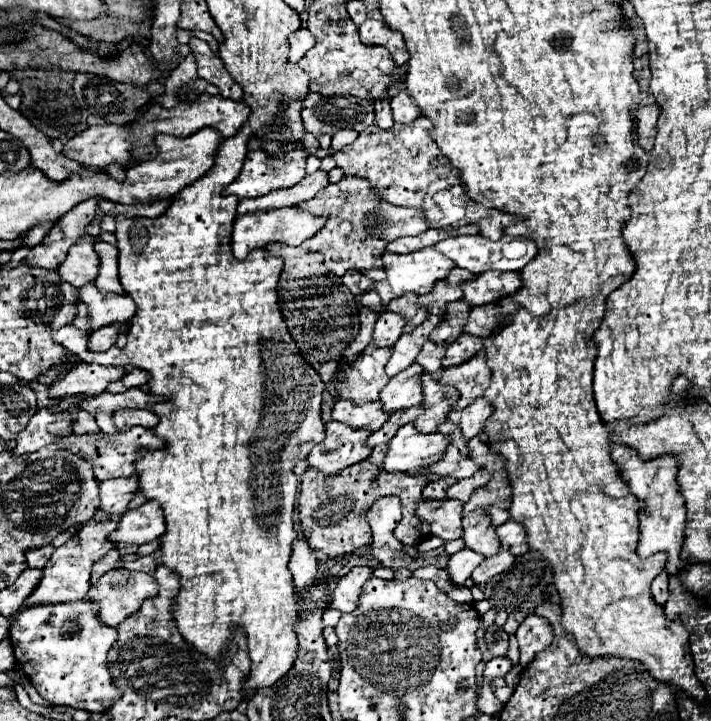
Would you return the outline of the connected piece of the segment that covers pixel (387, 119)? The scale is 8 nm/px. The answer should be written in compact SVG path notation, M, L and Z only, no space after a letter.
M387 99L375 103L375 123L381 129L391 129L393 127L393 115L391 115L391 105Z

